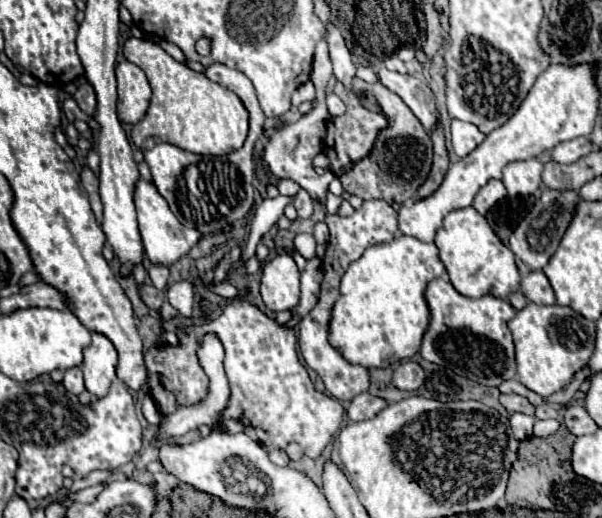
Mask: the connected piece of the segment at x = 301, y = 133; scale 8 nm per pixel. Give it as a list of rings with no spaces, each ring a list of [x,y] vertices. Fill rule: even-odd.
[[[301,122],[293,124],[293,130],[291,126],[283,126],[279,130],[275,130],[271,142],[267,142],[267,154],[263,154],[265,162],[269,164],[271,172],[277,176],[277,178],[291,178],[295,180],[301,188],[305,188],[309,192],[309,196],[321,204],[325,204],[325,196],[327,196],[327,190],[329,190],[329,182],[335,178],[333,174],[323,174],[319,176],[315,170],[313,170],[313,158],[315,154],[321,150],[321,132],[323,128],[303,128]],[[269,146],[273,146],[273,150],[269,152]]]

